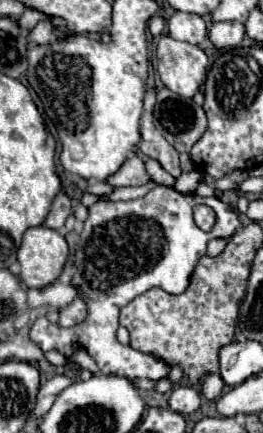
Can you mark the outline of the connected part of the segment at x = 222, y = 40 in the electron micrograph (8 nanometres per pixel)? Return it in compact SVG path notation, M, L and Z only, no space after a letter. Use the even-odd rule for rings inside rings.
M219 21L211 25L209 39L219 49L233 49L245 37L245 25L239 21Z

